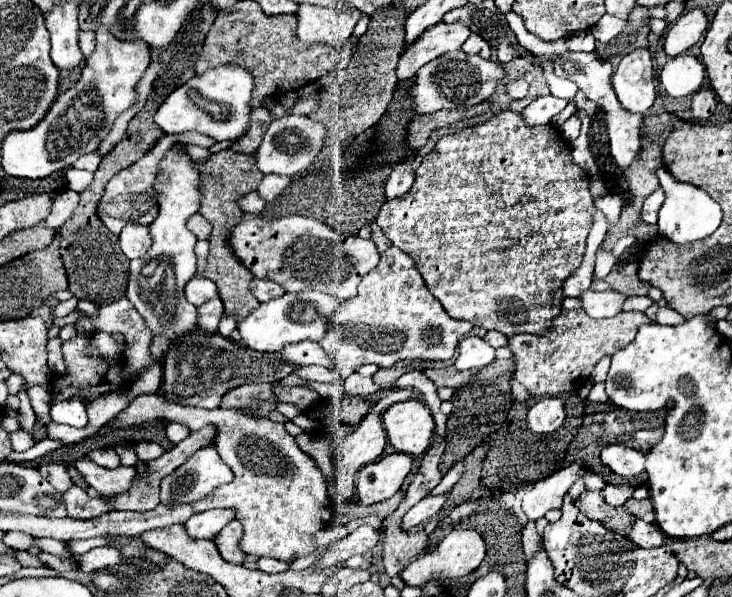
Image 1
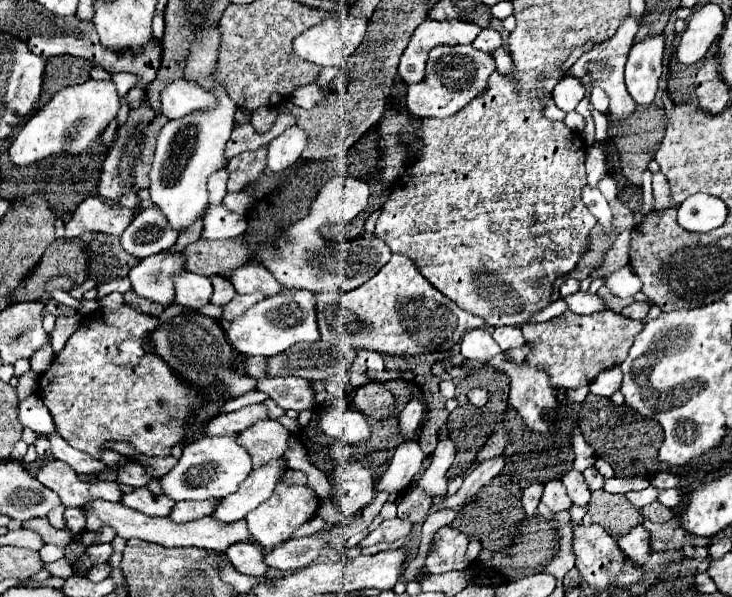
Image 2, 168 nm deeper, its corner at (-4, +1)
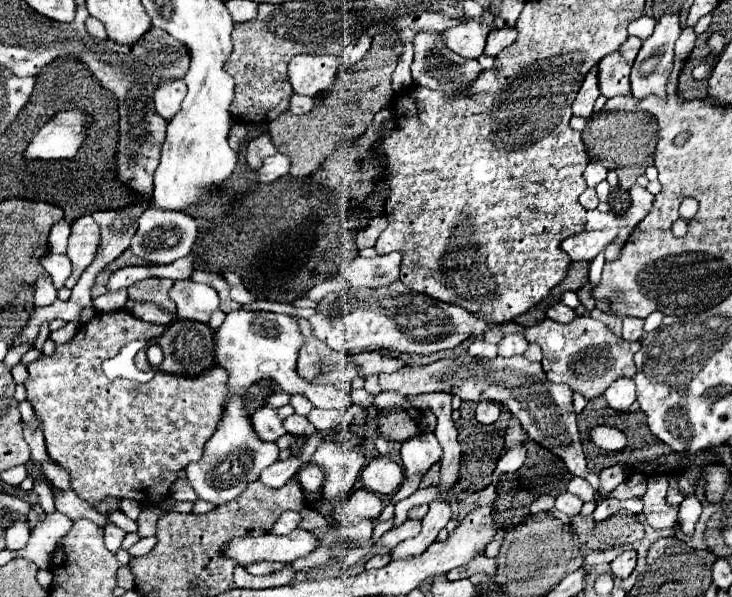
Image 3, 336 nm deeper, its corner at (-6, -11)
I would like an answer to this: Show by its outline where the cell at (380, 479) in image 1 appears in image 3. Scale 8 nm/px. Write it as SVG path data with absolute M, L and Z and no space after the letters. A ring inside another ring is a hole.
M419 432L401 444L401 460L407 478L413 476L415 472L425 474L435 462L439 462L441 456L443 450L435 440L433 432Z

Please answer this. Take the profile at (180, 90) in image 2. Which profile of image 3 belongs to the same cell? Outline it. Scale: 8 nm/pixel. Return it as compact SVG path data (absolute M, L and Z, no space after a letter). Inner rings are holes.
M175 78L163 80L155 90L155 108L159 116L163 116L165 120L171 120L171 116L179 112L185 92L187 92L187 86L183 84L183 80L175 80Z

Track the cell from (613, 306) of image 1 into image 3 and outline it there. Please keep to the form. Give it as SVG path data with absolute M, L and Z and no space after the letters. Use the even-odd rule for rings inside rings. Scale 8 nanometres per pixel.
M557 302L545 312L545 316L551 320L557 320L557 322L571 322L575 318L575 312L569 306L565 306L563 302Z

